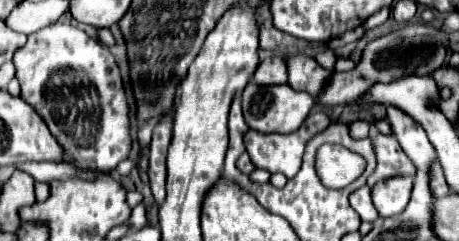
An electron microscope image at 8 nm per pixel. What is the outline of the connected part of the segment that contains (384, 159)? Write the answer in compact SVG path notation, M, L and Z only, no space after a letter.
M372 132L370 140L374 142L376 152L376 170L368 178L368 186L374 186L378 180L392 178L392 176L414 176L416 168L406 158L404 150L398 146L394 136L384 136L380 132Z

